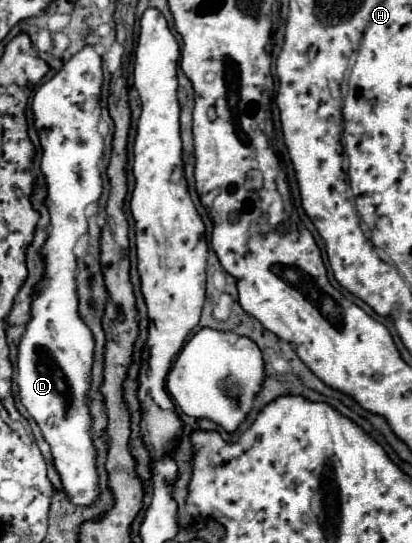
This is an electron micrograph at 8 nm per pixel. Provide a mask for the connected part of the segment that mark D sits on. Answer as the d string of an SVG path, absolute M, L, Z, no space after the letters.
M85 46L81 52L77 52L71 60L65 62L65 66L45 84L39 86L33 98L33 114L35 114L35 126L39 130L41 146L43 146L43 158L41 158L41 170L49 184L49 206L53 208L57 220L51 226L49 240L43 246L45 256L45 278L37 286L37 294L33 296L31 304L31 322L27 324L27 332L23 334L23 340L19 344L19 396L27 412L35 418L39 424L43 438L51 446L53 464L61 478L61 492L73 502L75 506L93 506L99 500L99 476L97 476L97 450L93 446L91 438L91 412L89 412L89 388L91 388L91 368L93 368L93 356L95 356L95 338L89 330L89 326L79 316L79 296L77 296L77 258L73 254L73 246L81 234L87 232L87 218L85 208L99 200L101 196L101 172L99 172L99 160L103 158L103 138L97 132L97 124L101 118L101 106L99 106L99 94L103 86L103 62L101 56L95 52L93 46Z

